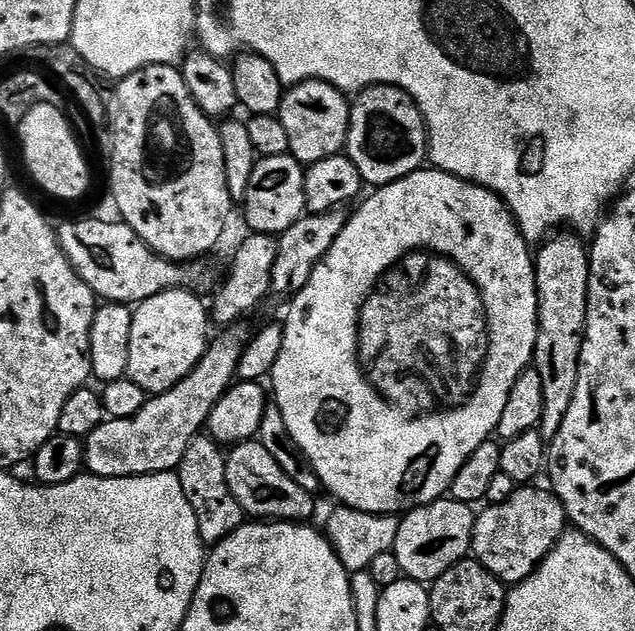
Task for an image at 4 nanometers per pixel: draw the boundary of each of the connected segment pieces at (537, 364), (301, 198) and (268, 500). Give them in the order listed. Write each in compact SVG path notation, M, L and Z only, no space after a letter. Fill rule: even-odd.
M560 230L549 235L534 252L537 338L532 364L542 386L542 416L538 431L545 438L552 437L558 426L562 426L562 418L574 398L580 369L580 347L584 341L584 322L588 309L590 252L585 241L583 244L579 239L583 240L571 231Z
M290 154L257 159L254 174L250 174L250 186L246 186L242 201L244 220L252 232L279 238L283 232L290 230L290 226L294 226L294 222L306 215L304 170L305 165L298 163Z
M255 439L245 440L243 444L235 445L227 453L227 457L226 486L230 486L230 494L238 498L242 510L249 517L260 522L274 520L308 522L313 519L311 516L316 512L317 497L302 486L298 486L262 444Z

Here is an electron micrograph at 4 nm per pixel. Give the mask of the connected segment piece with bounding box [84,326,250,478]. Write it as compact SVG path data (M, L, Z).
M228 326L220 337L213 339L204 357L178 386L153 395L130 418L105 419L98 430L91 432L84 446L87 471L94 476L126 478L153 476L156 472L170 472L180 467L186 446L207 425L214 406L232 387L240 371L240 360L250 343L250 332L243 326Z

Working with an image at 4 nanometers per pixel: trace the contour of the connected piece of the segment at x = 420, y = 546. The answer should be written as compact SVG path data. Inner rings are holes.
M441 498L403 513L394 549L401 573L409 580L416 580L425 586L431 585L432 581L446 574L450 566L471 553L476 518L473 505L451 498Z

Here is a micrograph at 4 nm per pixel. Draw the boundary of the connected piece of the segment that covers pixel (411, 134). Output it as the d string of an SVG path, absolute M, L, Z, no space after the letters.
M373 84L371 88L359 93L350 104L346 154L352 159L354 166L358 166L361 181L365 185L372 184L373 189L398 182L398 178L406 178L406 174L425 167L428 160L428 128L424 124L419 106L413 102L410 94L389 84Z

